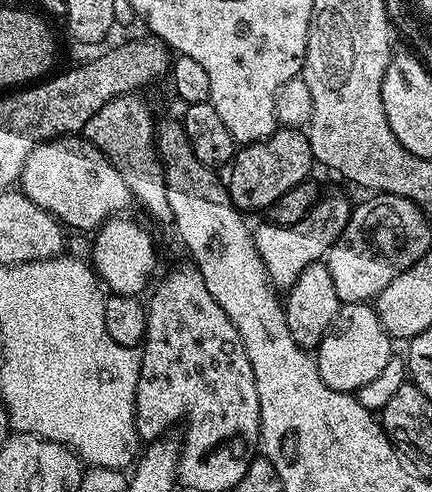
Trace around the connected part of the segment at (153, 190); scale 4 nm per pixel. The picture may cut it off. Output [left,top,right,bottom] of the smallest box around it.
[84,94,172,223]

